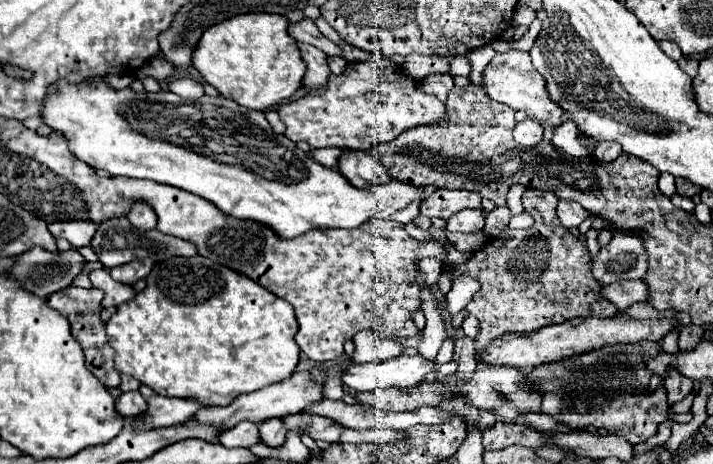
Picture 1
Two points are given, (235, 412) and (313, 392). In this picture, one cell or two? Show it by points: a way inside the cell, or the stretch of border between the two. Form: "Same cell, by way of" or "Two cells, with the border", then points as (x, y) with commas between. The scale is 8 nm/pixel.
Same cell, by way of (249, 414)

